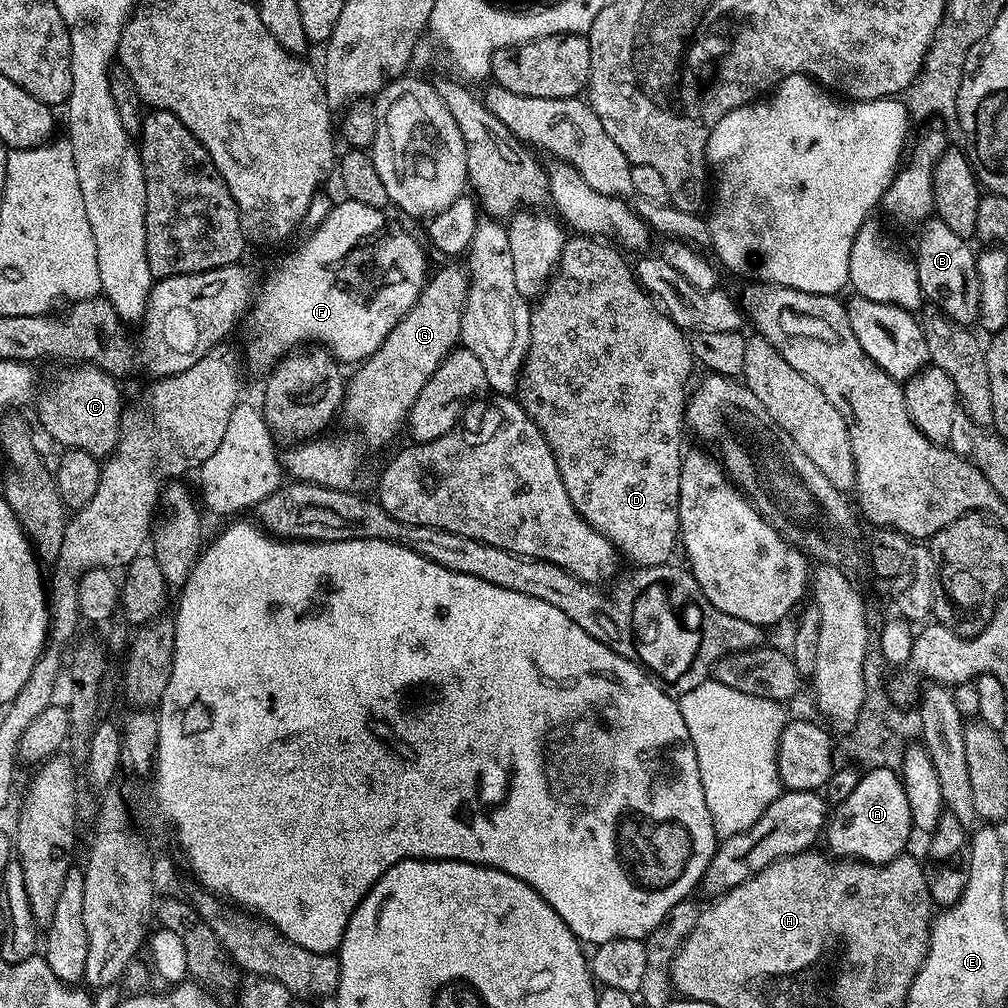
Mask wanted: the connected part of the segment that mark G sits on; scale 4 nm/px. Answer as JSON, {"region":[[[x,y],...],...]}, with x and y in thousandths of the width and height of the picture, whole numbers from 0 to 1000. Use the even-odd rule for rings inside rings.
{"region":[[[444,260],[441,266],[437,266],[426,273],[421,286],[417,290],[417,296],[413,303],[397,316],[395,323],[383,331],[379,343],[371,347],[371,351],[365,354],[352,366],[350,373],[343,377],[343,392],[339,402],[339,413],[342,413],[351,424],[357,425],[361,432],[362,441],[370,440],[377,444],[385,440],[393,433],[393,428],[404,418],[415,391],[419,391],[419,383],[427,379],[431,367],[449,349],[456,341],[456,328],[458,327],[458,312],[464,295],[464,271],[455,261]]]}

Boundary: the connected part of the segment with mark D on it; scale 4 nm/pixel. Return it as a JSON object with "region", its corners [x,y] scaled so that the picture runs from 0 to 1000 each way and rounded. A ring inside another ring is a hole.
{"region":[[[571,232],[561,237],[560,247],[556,253],[555,263],[540,287],[538,293],[531,299],[526,319],[526,343],[524,354],[520,357],[518,370],[518,400],[525,415],[536,424],[536,430],[542,435],[546,446],[552,455],[554,470],[558,470],[558,478],[562,482],[562,490],[565,490],[565,498],[569,506],[589,526],[596,528],[627,562],[647,563],[650,560],[664,559],[667,547],[672,547],[675,530],[675,515],[673,514],[673,494],[675,493],[675,458],[677,443],[675,439],[681,433],[681,388],[683,372],[688,366],[687,342],[680,326],[672,323],[654,305],[650,298],[635,285],[631,271],[626,261],[622,262],[616,251],[606,241],[596,240],[591,236],[580,236]]]}

